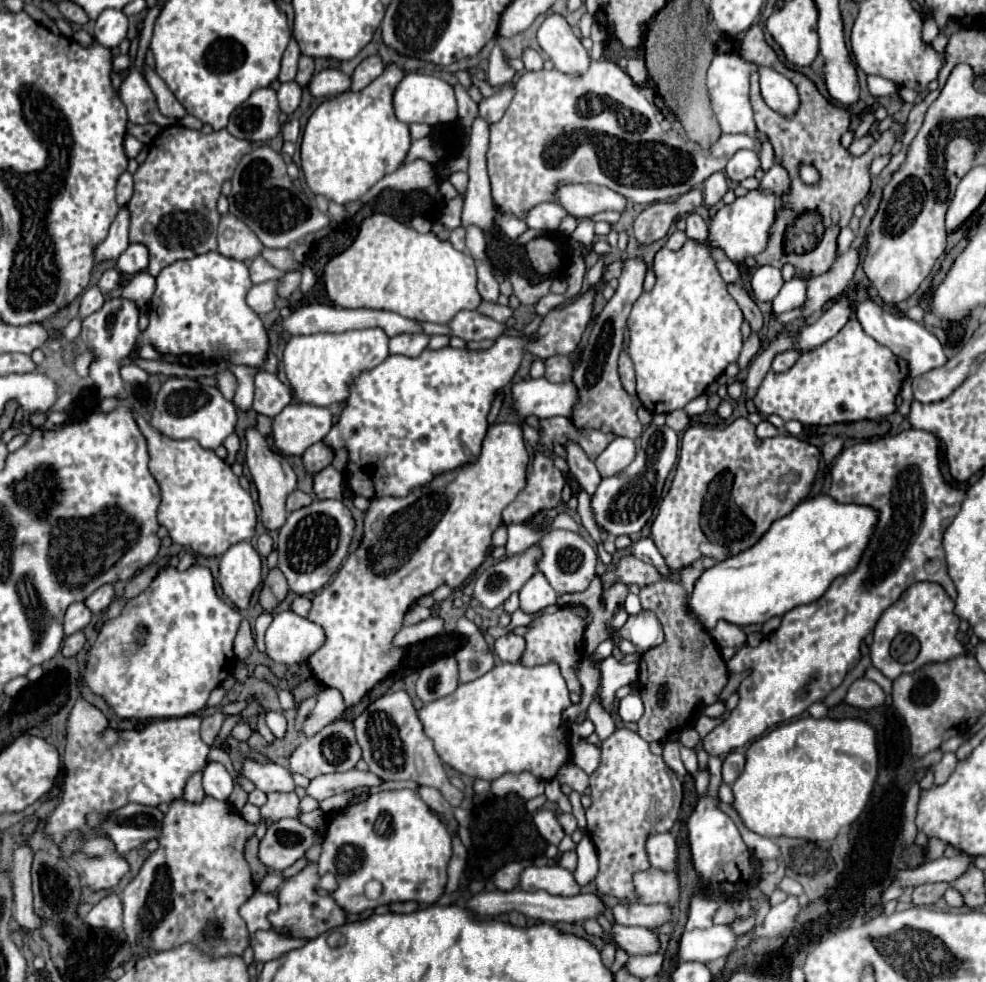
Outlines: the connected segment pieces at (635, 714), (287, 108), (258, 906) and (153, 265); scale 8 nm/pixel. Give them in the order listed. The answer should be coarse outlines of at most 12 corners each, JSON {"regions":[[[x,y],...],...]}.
{"regions":[[[626,695],[618,703],[624,723],[638,721],[644,713],[638,695]],[[294,81],[280,85],[278,101],[286,115],[298,109],[302,89]],[[256,891],[240,915],[252,935],[270,929],[268,913],[278,909],[278,899]],[[162,129],[134,173],[150,275],[216,249],[248,141]]]}

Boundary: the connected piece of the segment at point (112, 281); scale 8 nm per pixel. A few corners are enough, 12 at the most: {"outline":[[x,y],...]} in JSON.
{"outline":[[106,269],[98,281],[100,291],[116,289],[120,275],[116,269]]}

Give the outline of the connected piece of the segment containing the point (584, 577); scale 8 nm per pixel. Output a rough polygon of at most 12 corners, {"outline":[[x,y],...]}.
{"outline":[[572,531],[540,539],[538,569],[558,595],[586,591],[596,551]]}

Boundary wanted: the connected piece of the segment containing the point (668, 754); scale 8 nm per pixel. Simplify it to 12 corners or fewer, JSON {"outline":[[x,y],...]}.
{"outline":[[678,741],[664,743],[662,759],[678,777],[686,775]]}

